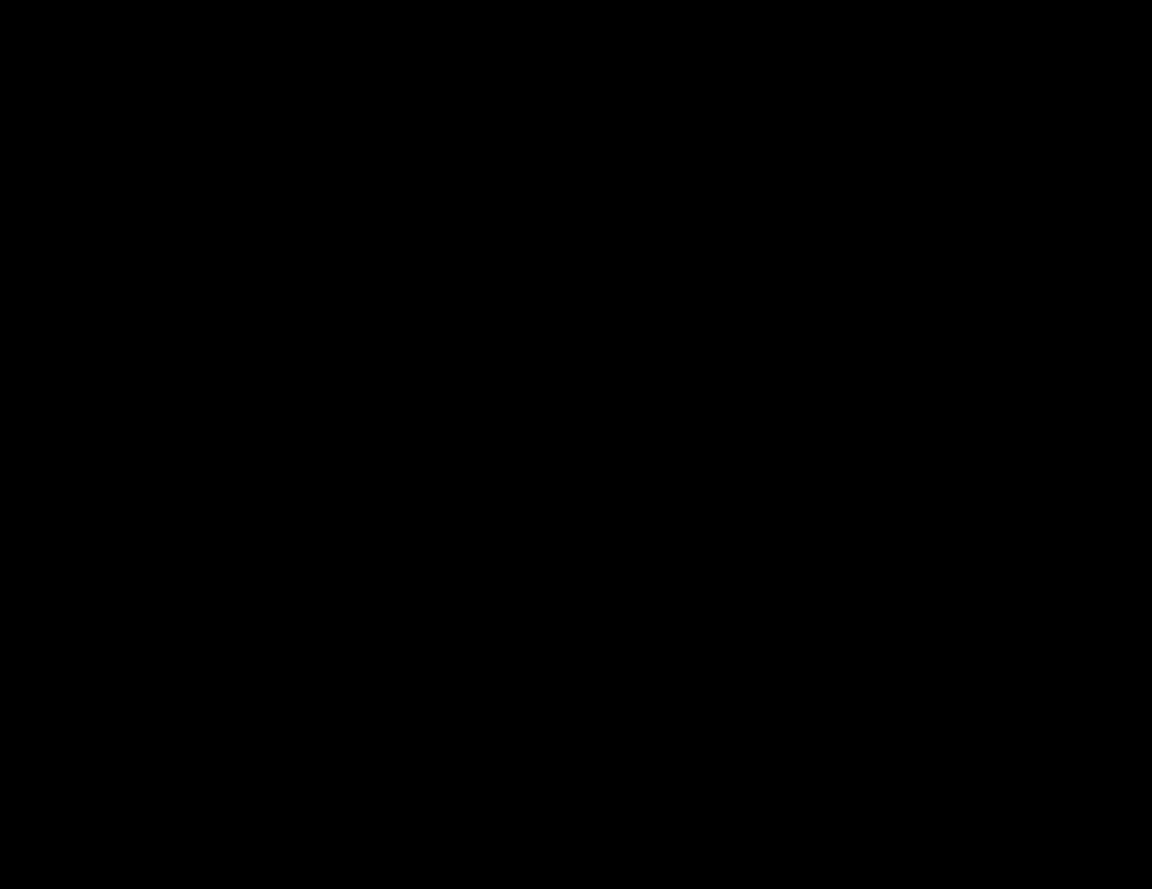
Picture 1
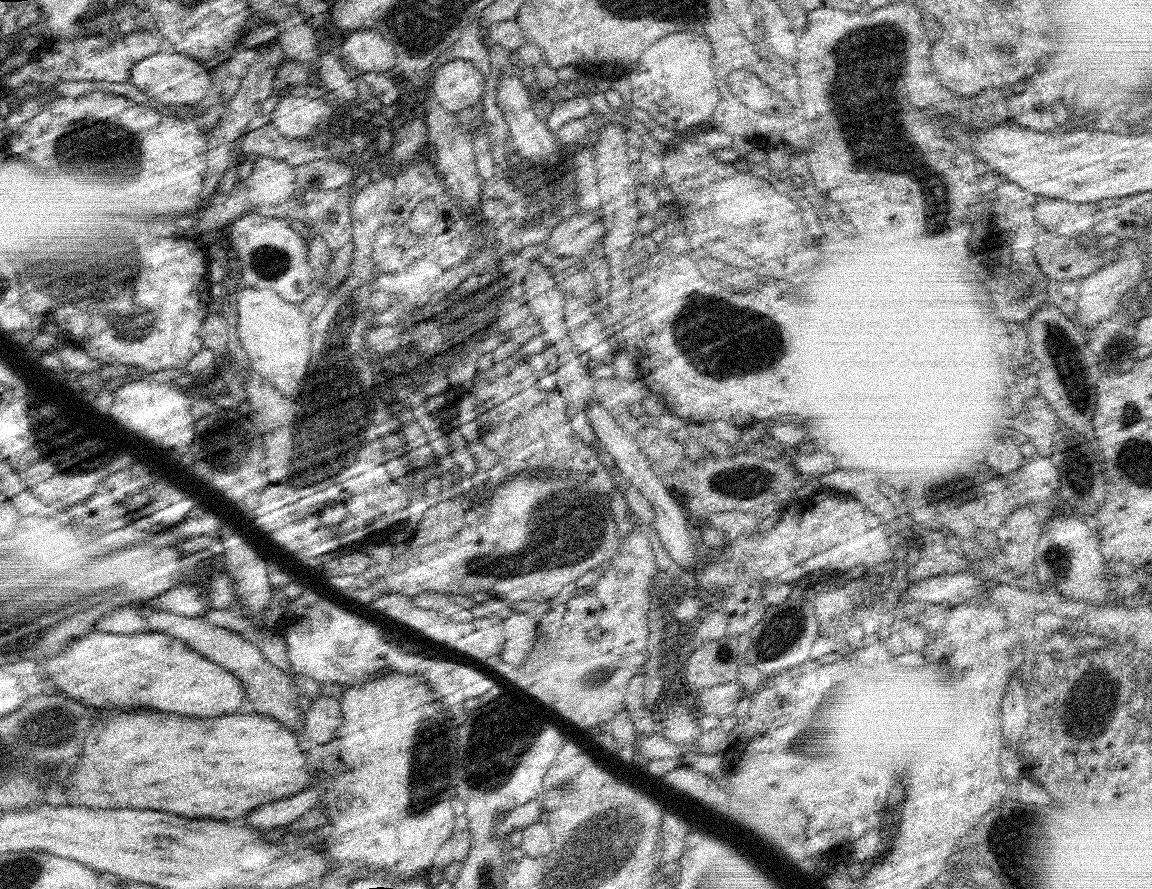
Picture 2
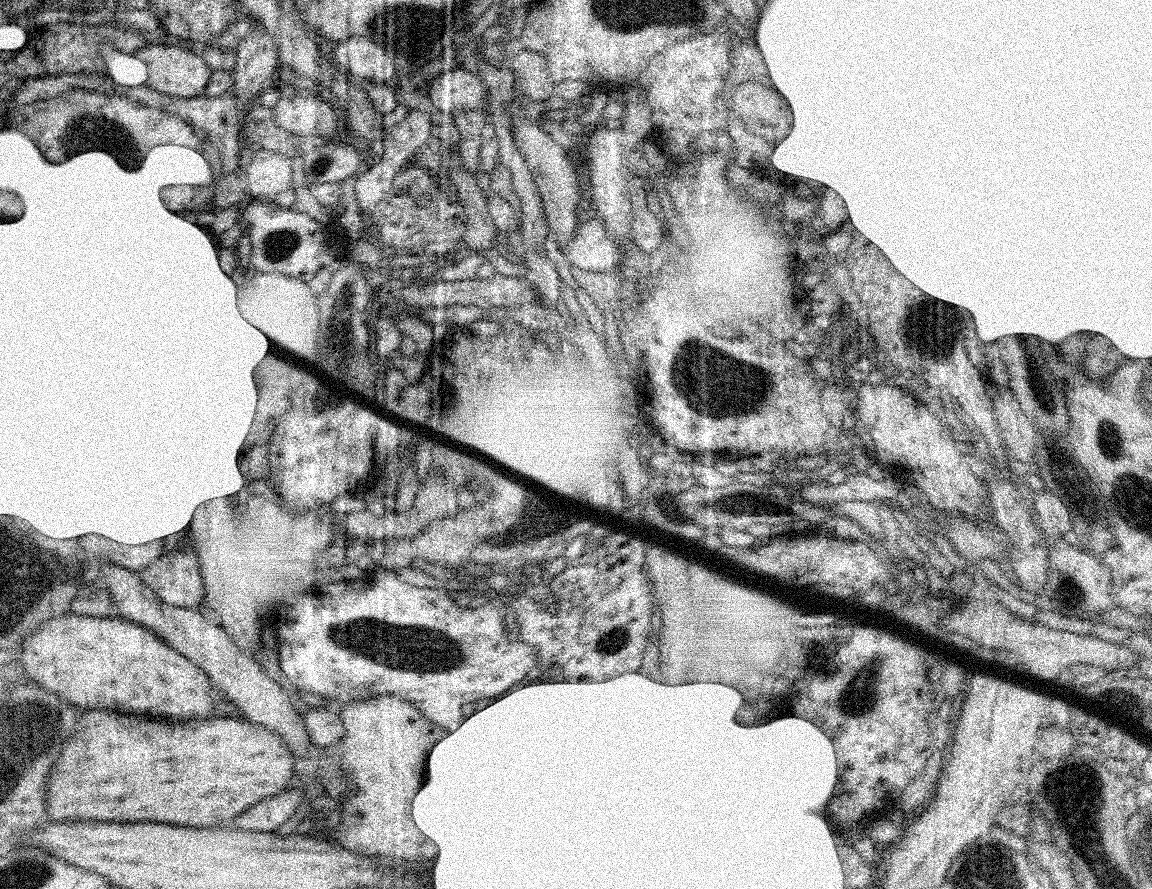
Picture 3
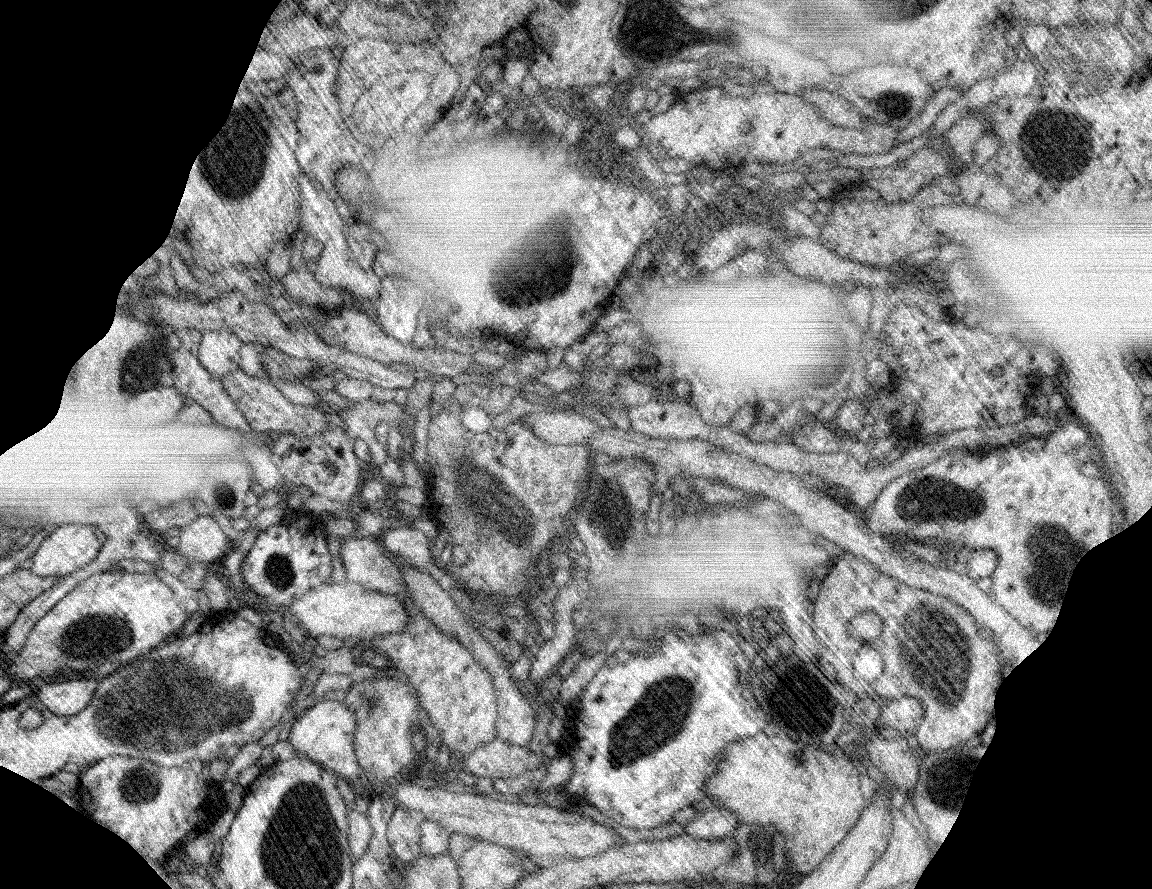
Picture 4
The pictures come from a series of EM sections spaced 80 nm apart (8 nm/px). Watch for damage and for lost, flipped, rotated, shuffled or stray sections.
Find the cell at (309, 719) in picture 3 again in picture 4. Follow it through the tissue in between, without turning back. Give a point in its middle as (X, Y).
(716, 824)

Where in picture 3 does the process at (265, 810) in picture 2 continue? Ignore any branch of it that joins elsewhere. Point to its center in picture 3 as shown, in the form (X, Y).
(270, 814)

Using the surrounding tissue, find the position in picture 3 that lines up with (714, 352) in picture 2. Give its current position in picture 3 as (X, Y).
(713, 401)

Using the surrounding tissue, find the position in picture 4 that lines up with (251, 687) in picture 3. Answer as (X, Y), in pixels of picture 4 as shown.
(623, 865)

